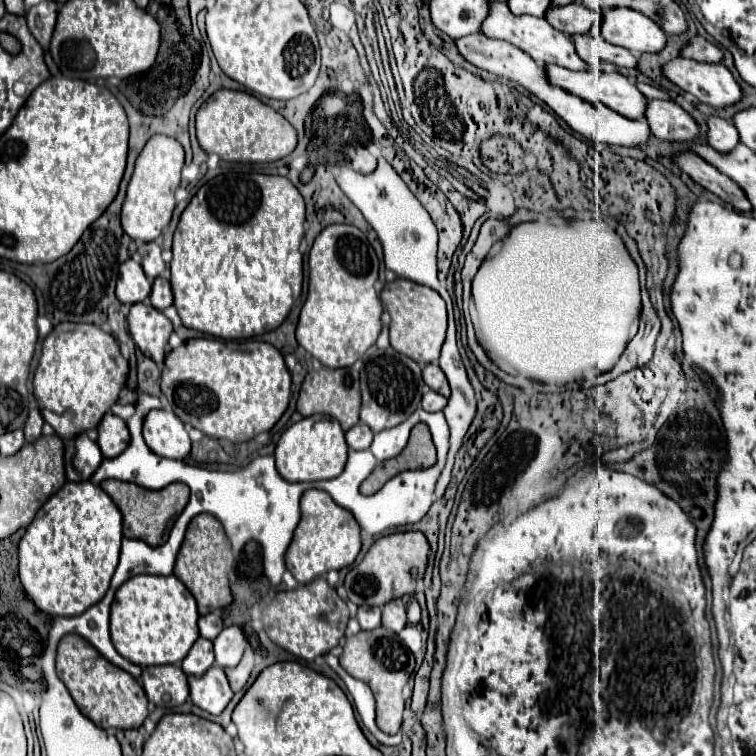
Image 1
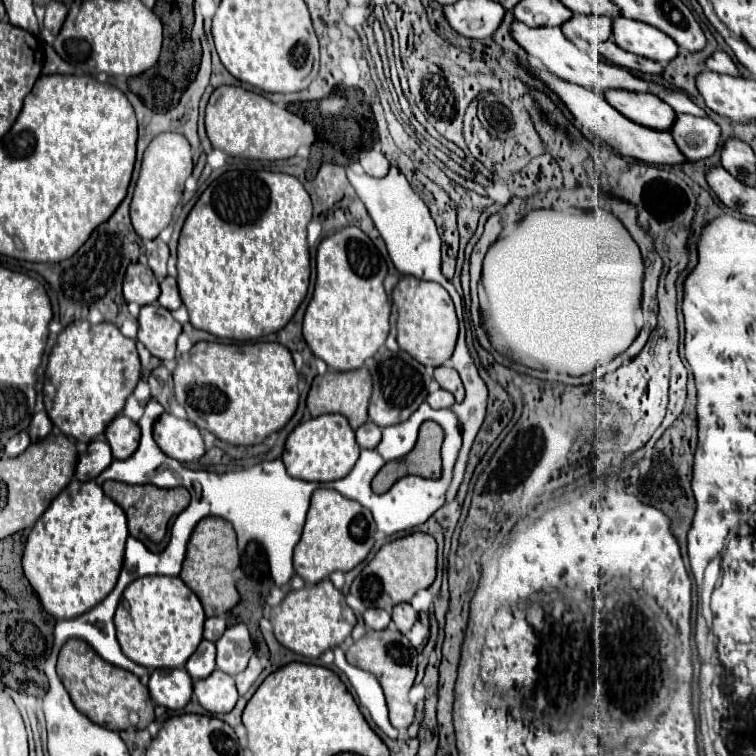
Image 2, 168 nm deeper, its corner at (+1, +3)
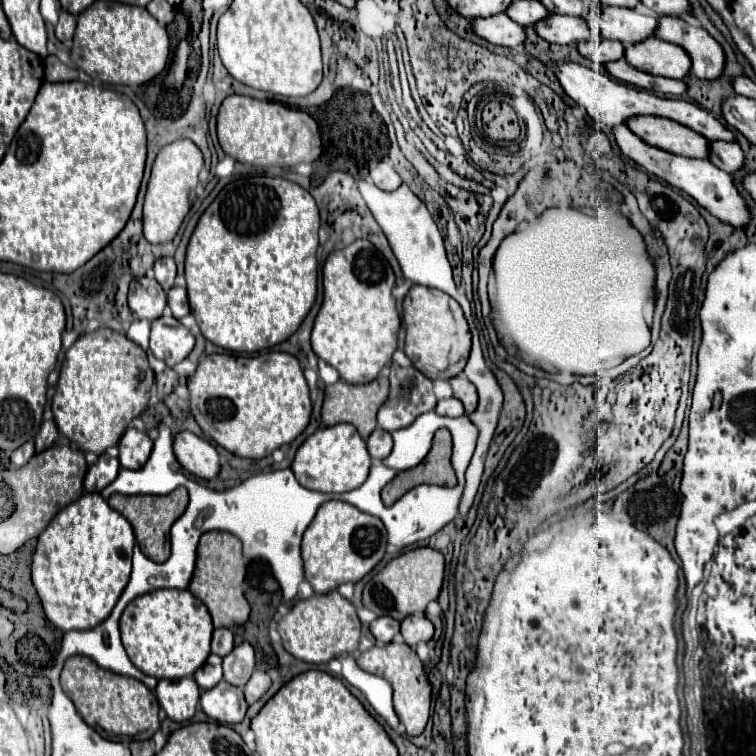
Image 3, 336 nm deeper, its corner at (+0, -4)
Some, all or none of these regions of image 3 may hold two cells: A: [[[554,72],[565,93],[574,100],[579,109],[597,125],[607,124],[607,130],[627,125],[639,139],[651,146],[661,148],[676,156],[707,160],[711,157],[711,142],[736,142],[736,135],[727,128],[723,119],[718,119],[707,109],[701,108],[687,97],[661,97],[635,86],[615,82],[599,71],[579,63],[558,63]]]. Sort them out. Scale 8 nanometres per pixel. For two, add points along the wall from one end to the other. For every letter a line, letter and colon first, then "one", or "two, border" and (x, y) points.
A: two, border (627, 124), (635, 116), (664, 117), (685, 125), (711, 141)

